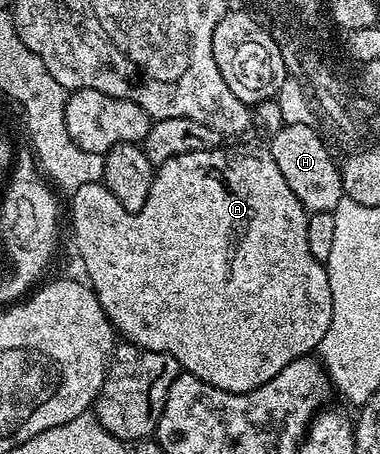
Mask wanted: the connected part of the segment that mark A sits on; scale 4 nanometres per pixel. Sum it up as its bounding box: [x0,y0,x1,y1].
[69,145,333,394]

